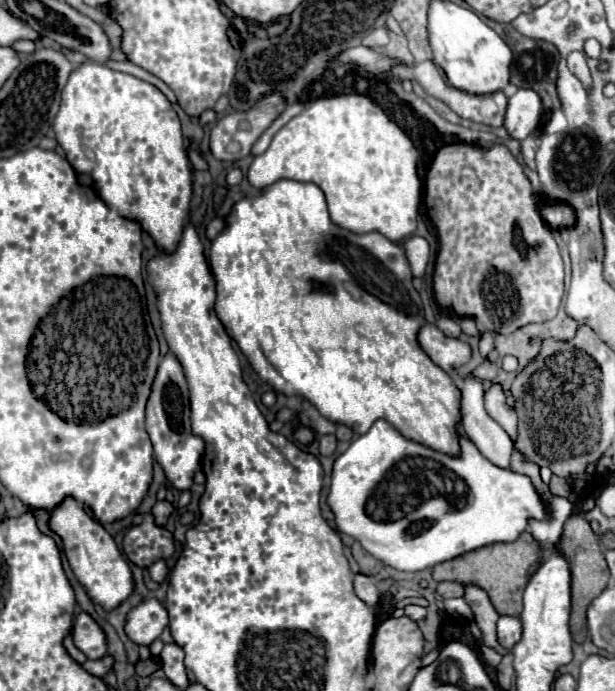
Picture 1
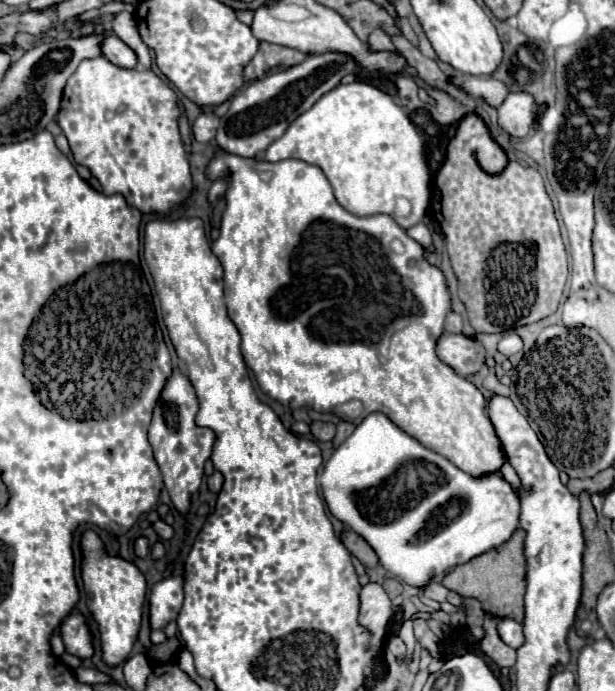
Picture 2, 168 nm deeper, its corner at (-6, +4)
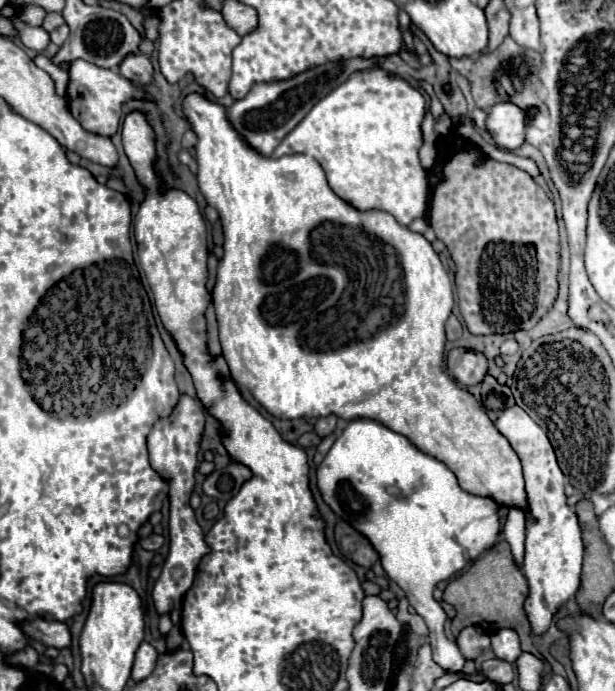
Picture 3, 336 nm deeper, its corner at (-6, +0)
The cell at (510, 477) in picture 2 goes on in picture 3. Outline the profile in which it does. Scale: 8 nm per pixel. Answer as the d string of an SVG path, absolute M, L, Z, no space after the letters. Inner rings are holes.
M509 508L507 522L503 526L503 536L511 546L515 562L523 562L523 544L525 544L525 512L521 508Z

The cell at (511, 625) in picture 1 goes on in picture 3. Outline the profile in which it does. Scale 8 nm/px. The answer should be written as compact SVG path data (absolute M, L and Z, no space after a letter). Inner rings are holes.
M501 628L495 634L491 634L491 644L493 644L493 652L497 658L503 658L507 662L515 662L521 656L519 636L511 628Z

